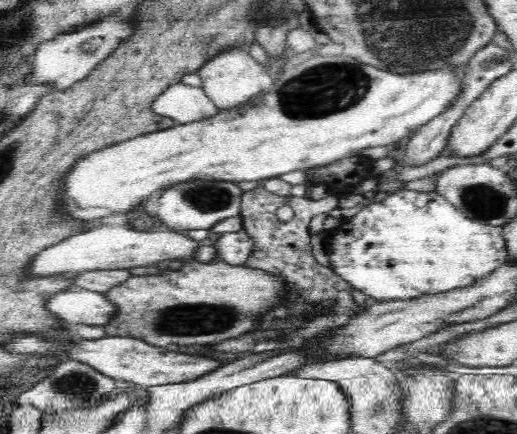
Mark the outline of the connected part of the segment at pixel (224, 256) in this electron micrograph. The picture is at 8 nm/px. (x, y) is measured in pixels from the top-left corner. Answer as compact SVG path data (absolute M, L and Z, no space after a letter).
M242 228L238 232L221 234L214 247L217 248L215 260L241 266L253 250L253 238Z

